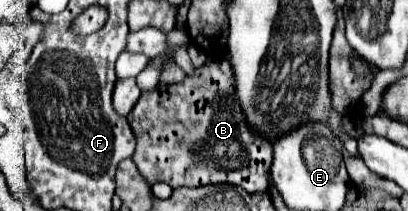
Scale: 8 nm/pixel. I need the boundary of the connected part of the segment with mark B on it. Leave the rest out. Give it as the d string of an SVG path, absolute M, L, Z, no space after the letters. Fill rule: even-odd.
M210 57L202 67L196 69L194 75L186 75L182 83L160 83L156 89L144 91L130 111L128 121L136 135L136 151L132 155L132 161L150 185L164 181L176 189L182 185L200 187L208 183L232 183L244 187L248 193L266 193L270 189L268 173L272 165L272 145L258 141L258 137L250 133L242 111L238 109L238 101L234 101L232 73L224 57Z

